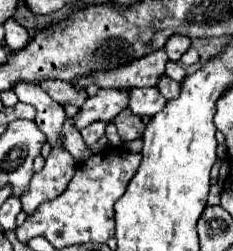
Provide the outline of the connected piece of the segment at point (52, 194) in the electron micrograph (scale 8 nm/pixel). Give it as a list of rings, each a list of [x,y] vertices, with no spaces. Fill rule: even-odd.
[[[51,149],[51,155],[45,161],[45,167],[31,177],[29,187],[21,197],[23,211],[31,215],[43,201],[51,201],[59,197],[67,189],[69,181],[73,179],[75,169],[77,169],[77,163],[69,151]]]

